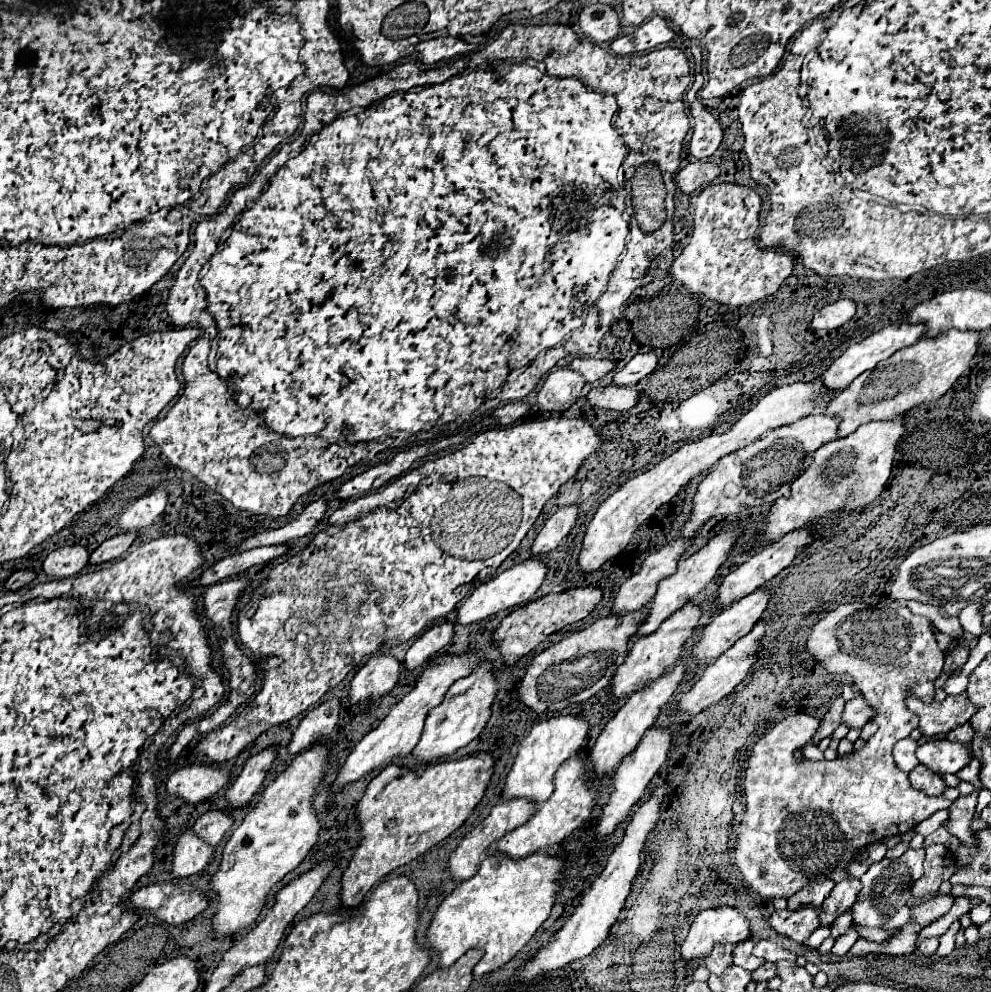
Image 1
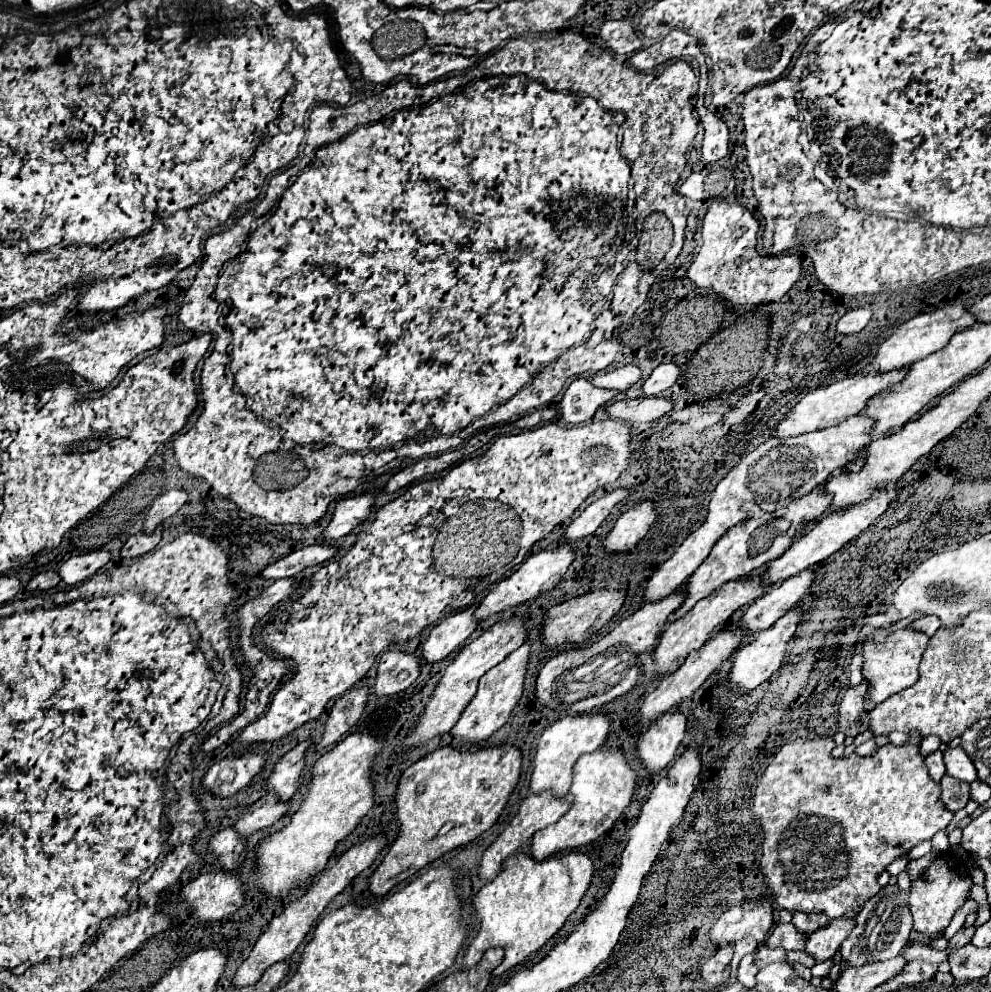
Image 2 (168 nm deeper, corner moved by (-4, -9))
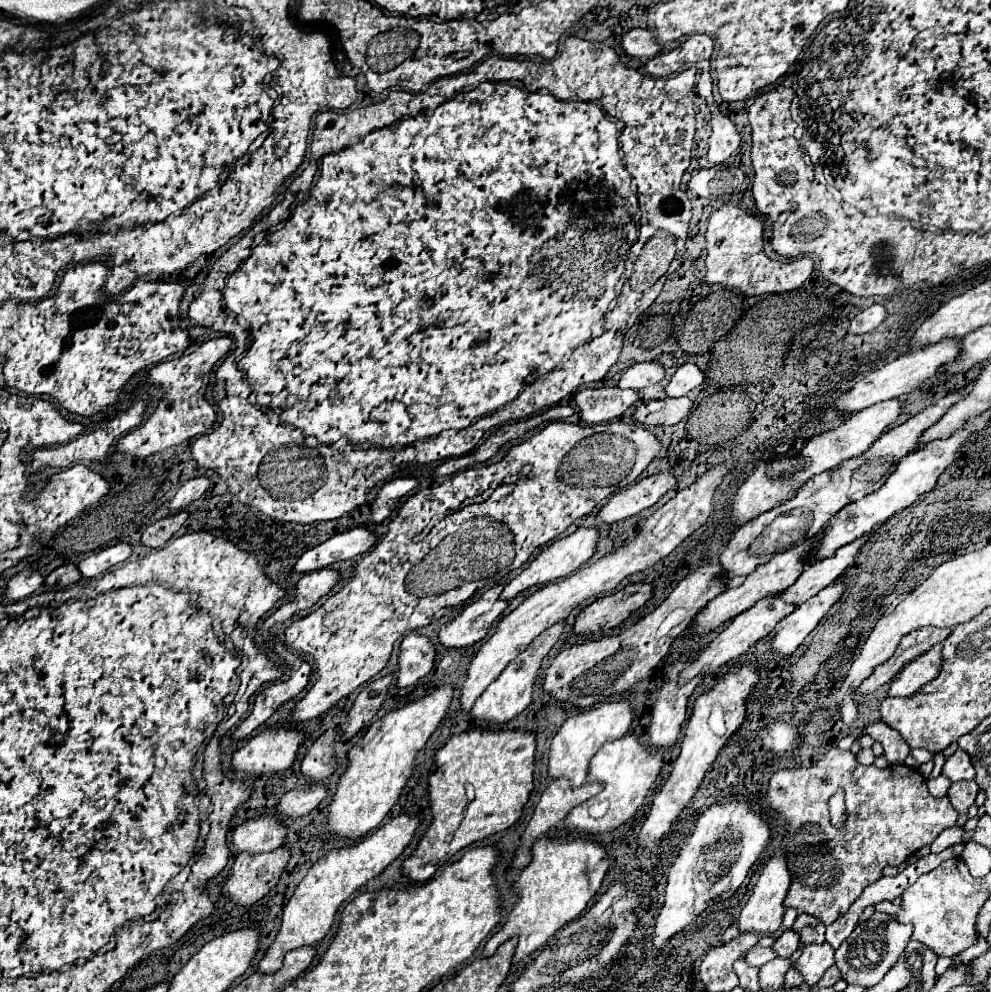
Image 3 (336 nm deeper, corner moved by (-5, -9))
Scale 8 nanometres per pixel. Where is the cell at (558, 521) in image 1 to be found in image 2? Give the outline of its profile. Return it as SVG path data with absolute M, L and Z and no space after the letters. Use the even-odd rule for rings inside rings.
M616 488L614 492L606 494L604 498L596 500L594 504L590 504L590 506L566 528L566 540L568 540L568 542L574 542L574 540L580 540L580 538L586 538L586 536L594 534L596 528L610 516L612 508L618 506L620 502L624 502L630 494L632 494L632 490Z

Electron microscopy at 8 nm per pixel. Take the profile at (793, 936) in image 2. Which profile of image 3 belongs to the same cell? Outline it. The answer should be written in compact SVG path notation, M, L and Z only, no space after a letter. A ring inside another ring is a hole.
M785 930L777 940L775 940L775 954L781 958L789 958L797 948L801 946L801 938L795 930Z

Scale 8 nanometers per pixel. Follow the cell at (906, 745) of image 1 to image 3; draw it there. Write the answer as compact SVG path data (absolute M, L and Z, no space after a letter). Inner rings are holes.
M939 774L937 778L929 778L927 780L927 786L929 786L929 792L933 796L945 796L947 790L949 790L949 786L951 786L951 780L945 778L943 774Z

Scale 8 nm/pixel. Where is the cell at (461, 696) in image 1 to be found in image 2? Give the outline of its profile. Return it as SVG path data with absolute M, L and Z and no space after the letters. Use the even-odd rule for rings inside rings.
M522 644L504 662L500 662L498 666L494 666L492 670L488 670L480 678L478 694L466 706L466 710L462 712L460 720L450 730L450 734L456 734L456 736L460 736L466 742L476 744L476 742L482 742L482 740L490 738L490 734L494 734L498 728L502 728L508 722L514 706L518 704L518 700L520 700L520 696L524 692L524 678L526 678L528 662L530 662L530 644Z

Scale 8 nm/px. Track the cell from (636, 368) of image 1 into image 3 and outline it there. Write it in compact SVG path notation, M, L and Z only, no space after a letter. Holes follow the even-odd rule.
M683 364L677 368L673 378L665 386L665 394L679 398L679 396L685 396L695 386L699 386L701 382L703 382L703 372L695 364Z

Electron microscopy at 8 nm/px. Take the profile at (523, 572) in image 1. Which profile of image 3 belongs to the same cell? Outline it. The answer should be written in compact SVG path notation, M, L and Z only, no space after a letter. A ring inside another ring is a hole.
M579 528L575 530L573 534L553 542L551 546L547 546L545 550L541 550L541 554L519 574L515 576L505 588L503 588L503 594L501 594L501 600L513 600L517 594L533 588L533 586L547 586L551 582L557 582L561 578L567 578L571 576L577 568L581 568L595 552L595 542L597 542L597 530L595 528Z

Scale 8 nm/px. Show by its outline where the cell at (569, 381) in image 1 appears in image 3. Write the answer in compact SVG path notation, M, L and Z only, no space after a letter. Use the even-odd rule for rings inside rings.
M587 388L575 394L575 408L583 422L601 424L623 414L639 396L635 390L621 388Z

